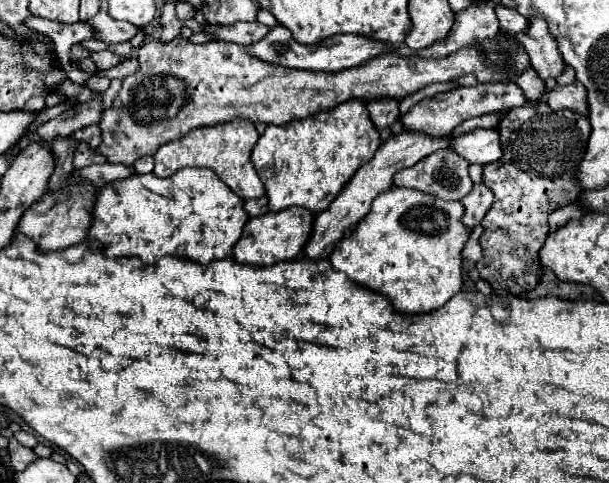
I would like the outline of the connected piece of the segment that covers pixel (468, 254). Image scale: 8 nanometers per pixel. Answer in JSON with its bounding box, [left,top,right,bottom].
[463,227,483,263]

